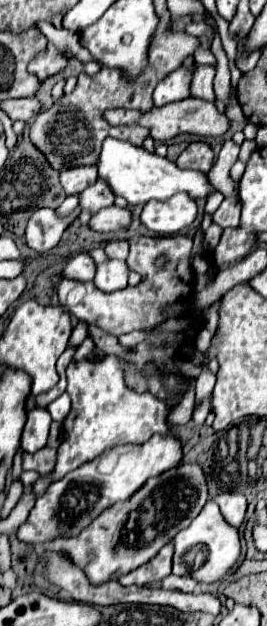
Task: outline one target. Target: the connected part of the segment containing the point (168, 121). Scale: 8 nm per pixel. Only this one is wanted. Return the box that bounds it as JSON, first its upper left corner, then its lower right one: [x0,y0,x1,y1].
[105,98,231,142]

